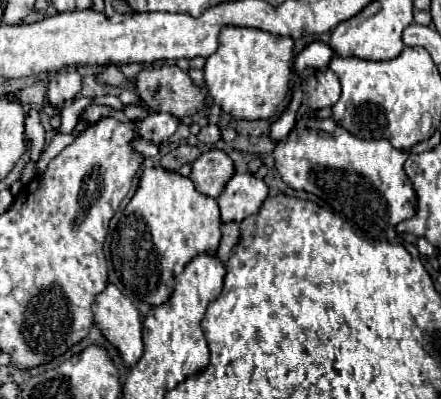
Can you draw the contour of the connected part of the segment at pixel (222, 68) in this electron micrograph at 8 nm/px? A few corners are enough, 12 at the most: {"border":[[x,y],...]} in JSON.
{"border":[[225,26],[205,62],[223,112],[271,118],[293,38]]}

